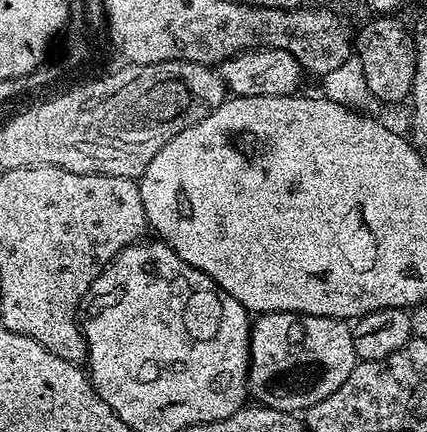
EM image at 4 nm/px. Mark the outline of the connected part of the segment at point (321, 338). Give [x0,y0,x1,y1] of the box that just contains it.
[249,313,357,414]

